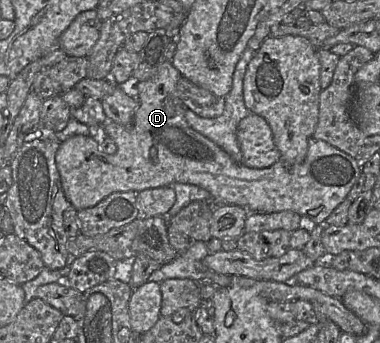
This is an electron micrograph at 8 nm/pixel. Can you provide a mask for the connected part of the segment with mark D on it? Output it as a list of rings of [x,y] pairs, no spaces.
[[[166,61],[154,77],[134,84],[133,93],[138,101],[138,107],[132,123],[120,125],[107,118],[99,127],[100,134],[110,137],[115,142],[117,146],[115,154],[101,151],[95,136],[75,135],[61,142],[56,152],[56,166],[63,192],[75,209],[93,207],[114,192],[139,192],[184,183],[207,190],[215,205],[238,205],[250,213],[293,211],[320,225],[324,224],[334,209],[346,199],[362,173],[361,165],[353,157],[324,141],[310,138],[306,157],[297,165],[287,166],[279,160],[270,167],[257,169],[237,163],[215,142],[188,124],[185,118],[185,110],[188,108],[179,98],[177,90],[177,82],[181,77],[181,73],[172,62]]]

